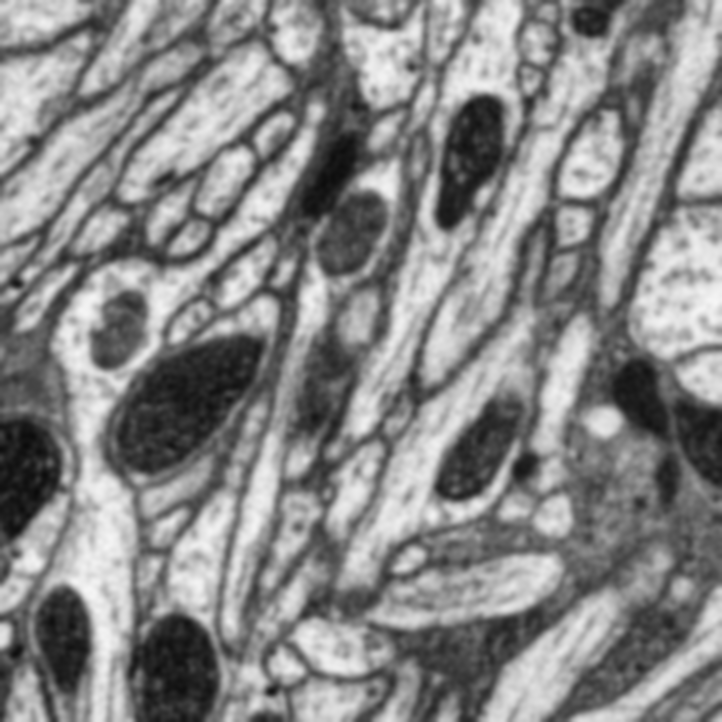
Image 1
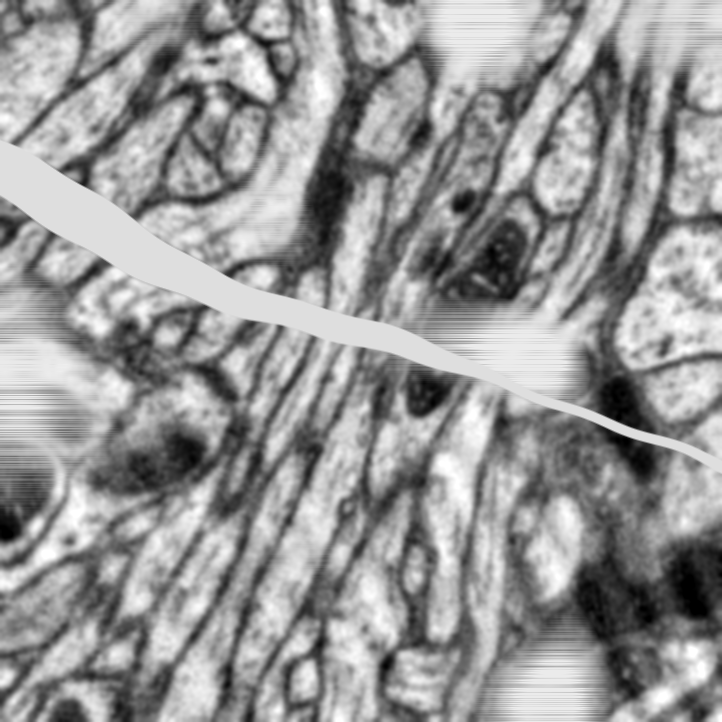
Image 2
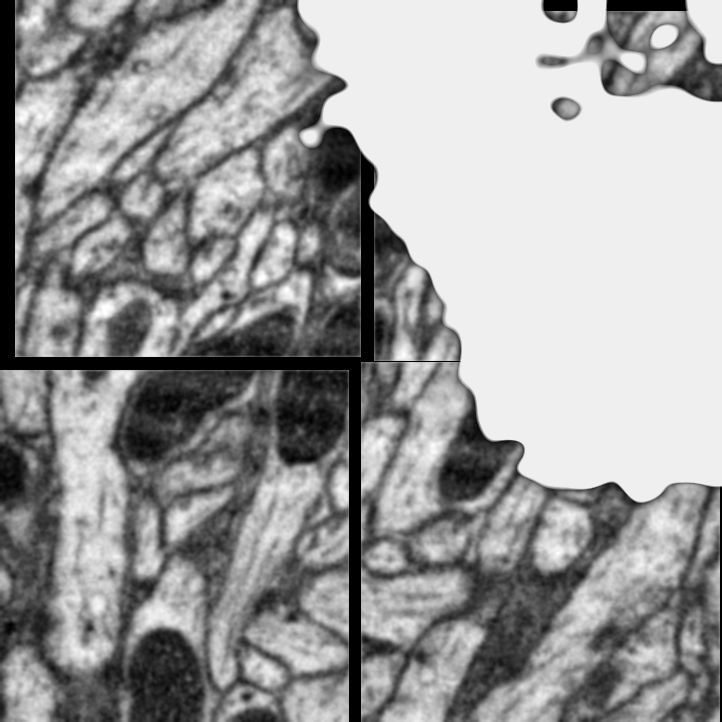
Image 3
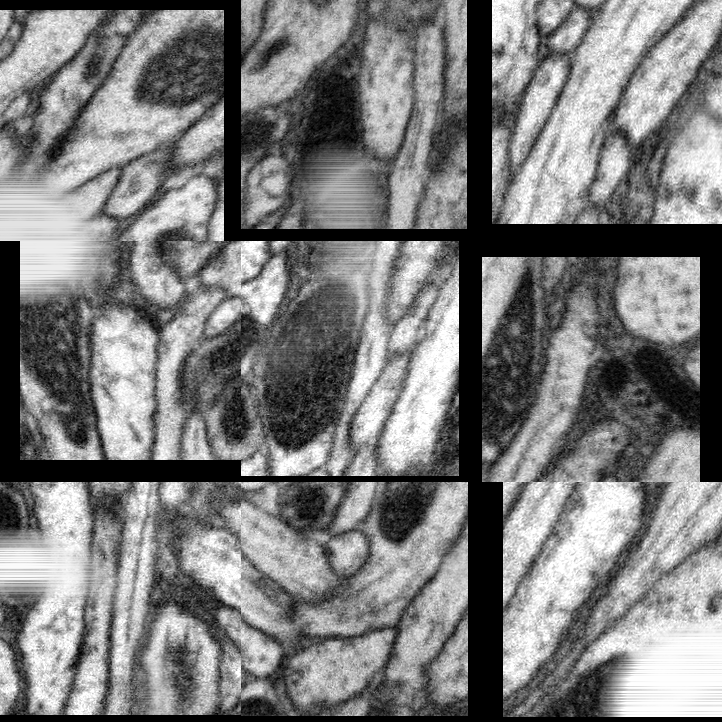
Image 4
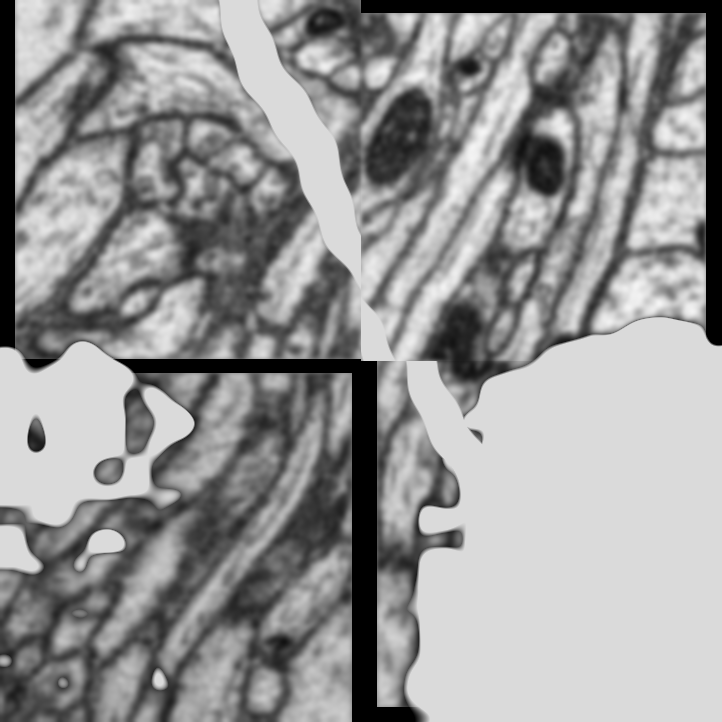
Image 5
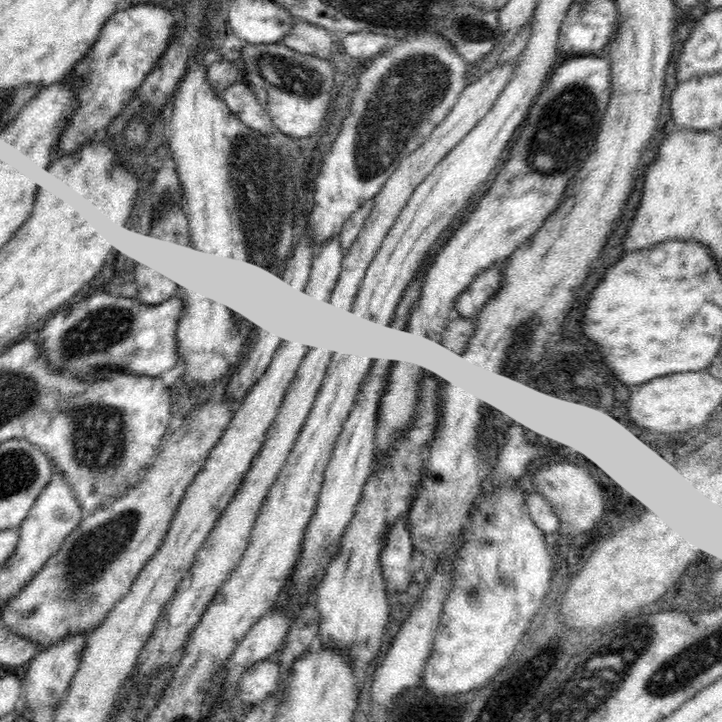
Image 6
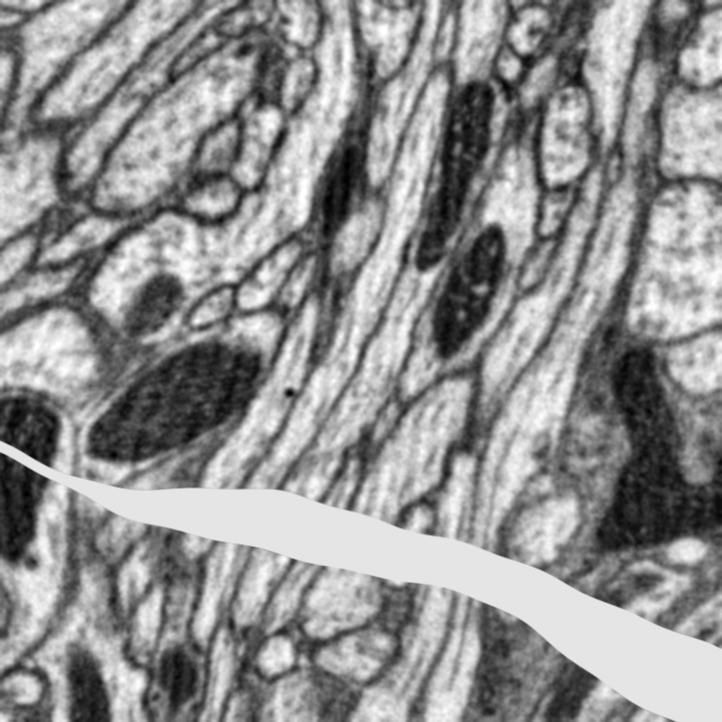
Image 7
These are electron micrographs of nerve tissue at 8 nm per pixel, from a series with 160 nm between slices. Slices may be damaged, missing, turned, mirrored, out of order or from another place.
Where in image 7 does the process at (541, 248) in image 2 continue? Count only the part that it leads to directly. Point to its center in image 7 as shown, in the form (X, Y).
(557, 203)

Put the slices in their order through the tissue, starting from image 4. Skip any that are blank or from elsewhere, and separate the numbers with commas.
4, 3, 1, 7, 2, 5, 6

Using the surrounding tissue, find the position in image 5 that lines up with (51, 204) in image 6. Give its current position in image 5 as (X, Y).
(28, 208)

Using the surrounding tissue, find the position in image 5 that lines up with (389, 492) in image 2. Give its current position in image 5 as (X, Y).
(410, 462)

